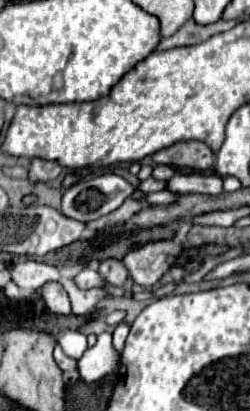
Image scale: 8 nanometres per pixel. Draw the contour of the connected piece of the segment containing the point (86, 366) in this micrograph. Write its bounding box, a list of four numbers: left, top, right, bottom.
[77,332,120,385]

